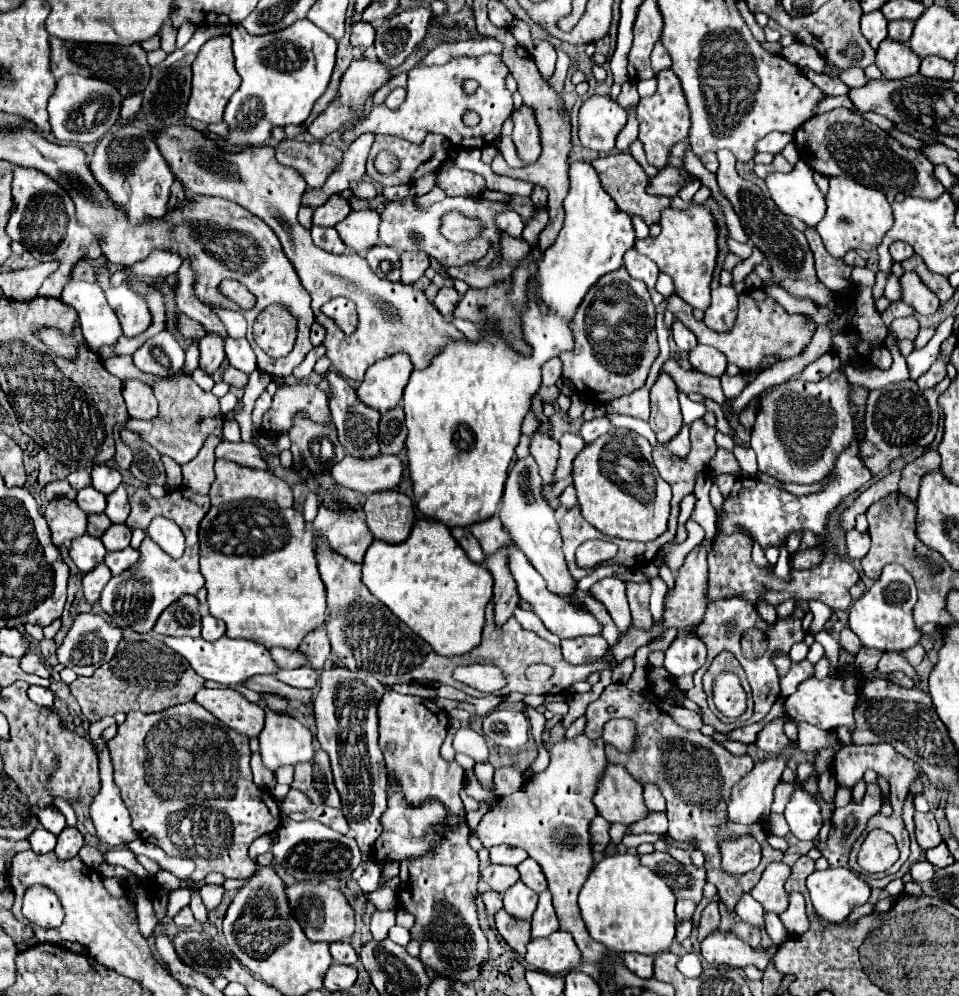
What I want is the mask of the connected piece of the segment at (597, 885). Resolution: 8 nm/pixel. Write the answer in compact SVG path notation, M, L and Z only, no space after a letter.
M615 854L603 858L581 888L579 908L593 940L615 954L639 952L625 954L625 966L639 978L653 978L653 956L669 950L675 938L675 894L647 866L641 866L639 856Z

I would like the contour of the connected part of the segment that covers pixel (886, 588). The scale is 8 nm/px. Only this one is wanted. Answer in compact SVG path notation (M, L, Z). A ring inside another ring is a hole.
M887 564L883 574L871 590L867 590L859 600L855 600L849 608L849 628L859 636L863 646L877 648L883 652L905 650L921 640L921 630L913 622L913 606L917 600L915 580L913 576L901 568L899 564Z

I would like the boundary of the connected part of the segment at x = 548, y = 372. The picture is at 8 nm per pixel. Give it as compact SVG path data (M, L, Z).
M549 360L543 364L541 368L541 376L543 376L543 386L553 386L557 382L557 378L561 376L561 360Z

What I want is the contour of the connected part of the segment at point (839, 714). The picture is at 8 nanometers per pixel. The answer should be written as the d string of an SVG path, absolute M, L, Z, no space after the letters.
M827 676L825 680L815 680L815 678L809 678L805 682L799 684L797 692L791 694L787 700L785 700L785 708L787 708L787 714L789 718L795 718L795 720L805 720L813 726L819 726L821 730L835 730L839 726L847 726L849 730L853 730L853 708L855 708L855 702L857 702L857 696L851 696L851 694L845 694L843 692L843 678L833 678L833 676Z

